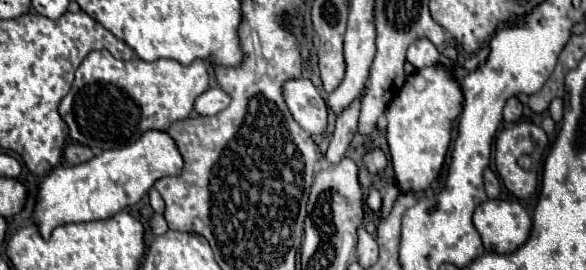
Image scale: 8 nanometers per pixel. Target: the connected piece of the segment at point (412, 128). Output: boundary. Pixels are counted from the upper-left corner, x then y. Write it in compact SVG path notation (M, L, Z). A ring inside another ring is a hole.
M431 65L425 71L415 71L407 77L401 93L387 107L387 143L391 151L391 161L399 187L403 191L425 191L435 181L449 143L451 143L451 125L463 109L463 93L453 77L451 69L445 65Z

